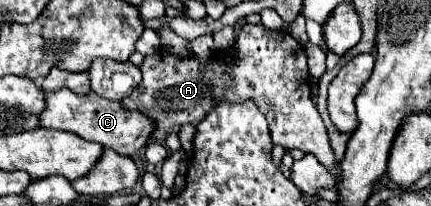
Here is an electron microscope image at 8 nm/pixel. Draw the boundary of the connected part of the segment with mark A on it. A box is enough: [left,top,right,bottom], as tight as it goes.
[121,24,339,174]

